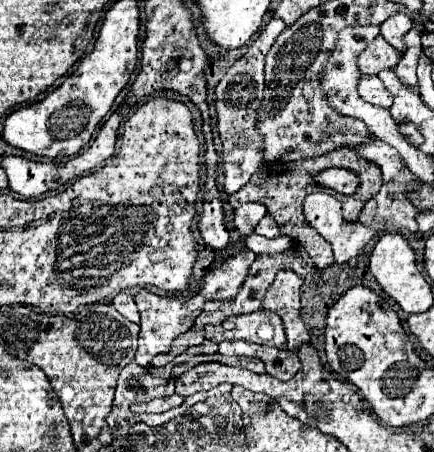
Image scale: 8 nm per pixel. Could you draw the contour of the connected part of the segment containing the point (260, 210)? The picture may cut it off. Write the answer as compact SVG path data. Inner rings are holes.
M252 202L252 204L242 204L240 208L234 210L234 222L232 222L232 228L238 230L238 234L242 238L250 236L258 224L258 220L262 220L262 216L266 214L266 208L264 204L258 204L258 202Z

